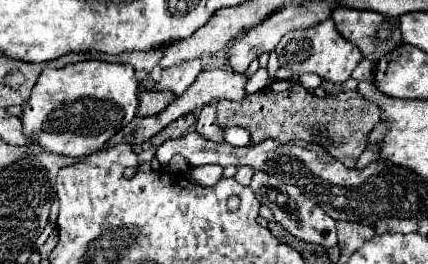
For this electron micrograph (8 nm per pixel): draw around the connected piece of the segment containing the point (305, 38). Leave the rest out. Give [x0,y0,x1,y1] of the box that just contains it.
[276,18,362,84]

